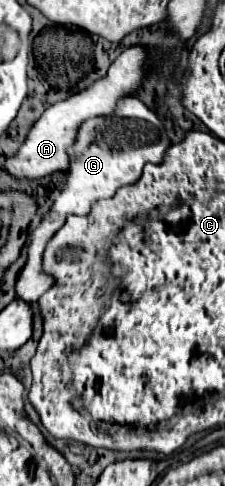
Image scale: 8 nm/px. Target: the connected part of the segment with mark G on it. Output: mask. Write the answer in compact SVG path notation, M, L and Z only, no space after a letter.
M136 96L122 98L116 112L104 118L92 118L80 126L78 142L70 150L70 174L68 182L60 190L54 200L50 212L42 218L40 226L34 230L28 244L28 262L16 282L16 294L26 302L38 302L40 294L44 294L54 278L42 270L42 252L48 240L60 230L66 222L66 216L78 214L86 216L92 210L92 204L104 198L112 198L118 188L134 184L146 162L160 164L164 160L164 152L170 148L170 138L164 130L160 118Z

